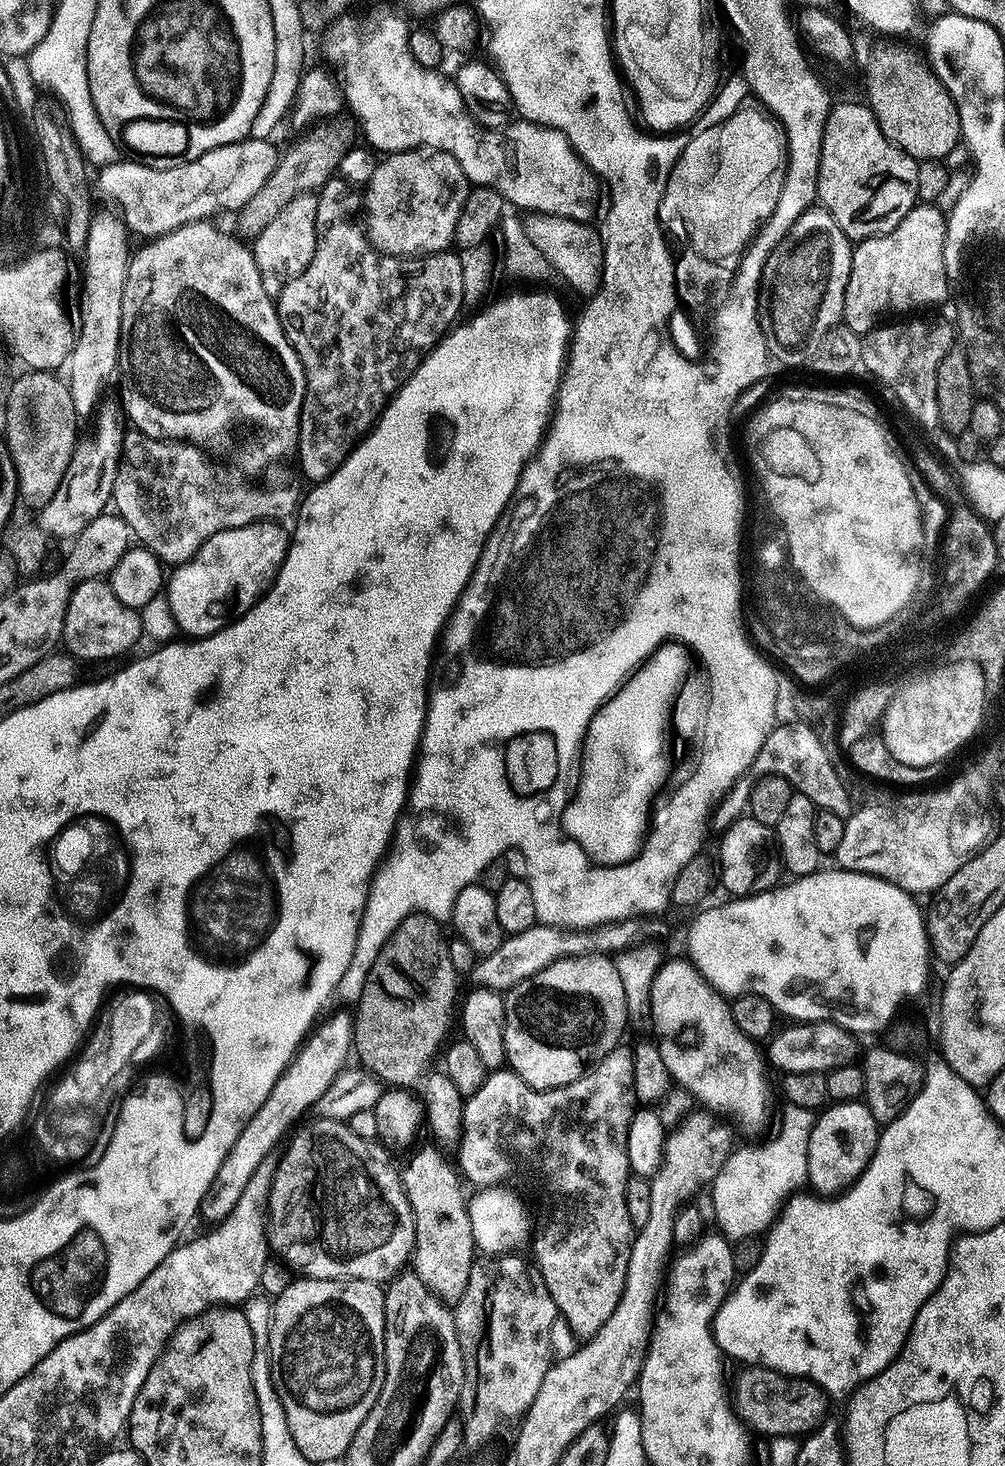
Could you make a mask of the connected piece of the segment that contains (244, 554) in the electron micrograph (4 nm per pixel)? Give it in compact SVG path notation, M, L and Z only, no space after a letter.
M262 520L214 534L184 564L171 569L166 595L174 622L192 638L209 636L245 616L272 587L290 543L289 529L280 522Z

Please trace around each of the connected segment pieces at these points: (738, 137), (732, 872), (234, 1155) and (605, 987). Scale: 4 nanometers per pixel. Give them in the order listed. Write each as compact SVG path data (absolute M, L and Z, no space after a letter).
M737 107L721 124L712 124L709 128L699 129L695 135L696 144L692 144L688 152L682 150L684 160L678 160L672 167L669 178L672 188L668 188L668 204L672 204L672 208L676 208L680 216L684 216L684 220L688 220L688 228L692 228L692 240L696 240L696 248L700 248L700 252L708 252L708 256L728 256L728 252L736 252L736 248L740 248L740 244L748 240L748 232L756 228L756 220L764 220L764 216L772 212L772 204L776 204L776 192L780 192L780 176L785 176L784 163L788 161L788 139L783 126L774 122L772 113L765 107L760 112L748 112L748 110Z
M745 814L729 828L723 829L718 855L718 880L733 897L752 896L756 892L766 892L777 887L782 876L780 853L773 829Z
M336 1016L324 1029L313 1031L311 1035L301 1044L296 1057L292 1059L288 1069L274 1082L274 1090L270 1090L270 1098L258 1106L254 1118L246 1122L242 1134L238 1134L238 1142L226 1154L222 1166L212 1183L211 1193L204 1197L202 1205L203 1215L223 1218L238 1206L238 1198L242 1198L242 1190L246 1190L246 1182L250 1182L250 1174L258 1170L258 1165L262 1163L262 1158L273 1155L277 1150L276 1143L289 1135L288 1130L292 1123L303 1114L315 1107L322 1094L330 1086L338 1073L344 1071L349 1063L348 1052L353 1051L352 1030L350 1020L344 1016Z
M591 954L588 956L566 956L561 960L556 960L550 966L546 966L546 970L538 970L538 974L534 974L530 978L526 978L518 986L509 988L504 996L504 1009L506 1010L506 1018L504 1019L504 1037L506 1038L506 1061L507 1067L518 1074L518 1078L522 1078L522 1082L526 1082L532 1088L536 1088L539 1092L545 1092L551 1088L561 1088L570 1082L574 1082L578 1078L582 1078L584 1073L588 1071L592 1065L597 1064L606 1054L610 1054L610 1050L614 1050L621 1043L620 1040L624 1036L625 1030L629 1027L627 1016L626 995L623 989L622 978L619 977L616 969L615 959L608 954Z

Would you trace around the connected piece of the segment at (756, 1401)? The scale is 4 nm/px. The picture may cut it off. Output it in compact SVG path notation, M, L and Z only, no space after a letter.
M748 1366L743 1370L745 1372L736 1380L740 1393L737 1396L735 1393L734 1396L739 1415L753 1429L756 1427L758 1431L765 1432L768 1438L803 1437L829 1415L829 1393L814 1381L807 1380L804 1376L788 1376L784 1372L776 1372L763 1366Z

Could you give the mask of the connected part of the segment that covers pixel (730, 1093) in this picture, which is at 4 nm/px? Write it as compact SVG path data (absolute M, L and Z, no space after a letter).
M687 958L663 961L653 980L651 1003L651 1029L656 1032L654 1043L660 1047L662 1062L666 1062L666 1070L670 1070L673 1081L688 1091L709 1113L720 1118L729 1116L737 1129L740 1127L746 1135L752 1136L748 1138L760 1138L758 1136L767 1130L772 1120L772 1088L768 1085L768 1072L764 1069L766 1056L764 1052L760 1053L761 1045L747 1036L734 1020L731 1003L717 988L706 982L706 978Z

